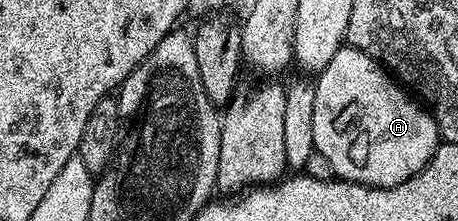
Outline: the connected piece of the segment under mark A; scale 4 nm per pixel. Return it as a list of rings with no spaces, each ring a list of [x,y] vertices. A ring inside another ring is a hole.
[[[342,45],[340,50],[331,56],[327,68],[316,75],[317,87],[313,90],[311,105],[315,108],[315,144],[314,151],[318,155],[325,157],[325,162],[334,170],[338,179],[346,182],[358,182],[361,186],[394,186],[403,184],[403,180],[411,180],[423,167],[431,160],[431,156],[436,152],[439,145],[439,135],[437,133],[437,122],[433,119],[432,113],[416,97],[407,93],[406,87],[390,71],[386,70],[380,62],[376,62],[371,56],[367,56],[362,50],[356,50],[354,46]]]

